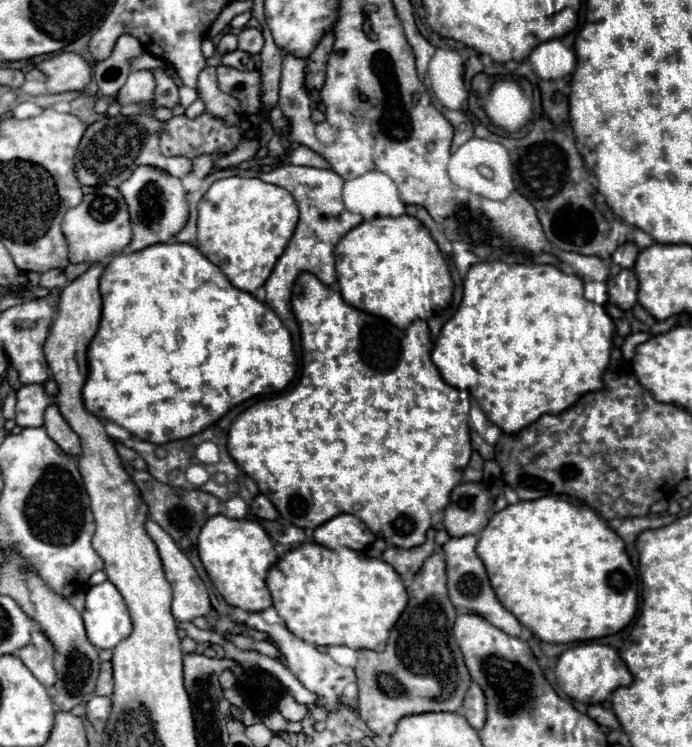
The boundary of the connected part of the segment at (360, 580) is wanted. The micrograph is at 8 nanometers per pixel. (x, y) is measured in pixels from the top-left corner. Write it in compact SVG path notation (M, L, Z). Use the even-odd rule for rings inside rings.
M304 542L292 550L288 550L276 566L270 568L266 586L272 594L274 608L278 610L280 618L288 626L288 630L310 642L310 644L344 644L350 648L368 648L368 650L384 650L388 632L400 618L402 610L406 608L408 594L400 574L390 566L384 564L380 558L370 558L362 552L340 548L330 550L316 542Z

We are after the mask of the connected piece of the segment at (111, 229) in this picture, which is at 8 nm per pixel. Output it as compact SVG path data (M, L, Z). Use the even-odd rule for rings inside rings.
M100 186L94 194L86 194L76 208L64 214L62 232L68 242L72 264L94 264L110 254L120 254L132 240L130 216L122 194L112 186Z

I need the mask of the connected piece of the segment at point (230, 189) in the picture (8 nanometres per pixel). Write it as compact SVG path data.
M240 176L222 178L214 182L198 202L198 250L212 264L216 264L236 288L252 294L268 280L276 260L282 256L288 240L292 238L296 222L298 222L298 206L288 190L276 184L262 182L260 178L240 178Z

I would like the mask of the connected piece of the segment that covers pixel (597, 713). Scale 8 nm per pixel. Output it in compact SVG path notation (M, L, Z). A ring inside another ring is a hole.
M600 704L590 706L590 708L588 708L588 716L590 716L592 720L596 720L600 726L606 726L606 728L620 728L620 724L618 724L614 712L612 712L612 710L606 710L606 708L600 706Z

